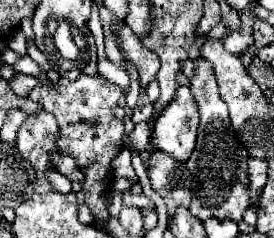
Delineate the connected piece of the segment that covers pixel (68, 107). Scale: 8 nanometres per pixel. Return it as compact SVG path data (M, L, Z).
M79 74L75 81L59 80L53 85L48 79L42 86L37 86L29 94L31 100L37 100L45 112L51 112L57 120L59 126L59 150L63 154L69 154L75 158L77 166L85 174L83 182L83 194L85 194L85 204L89 206L91 214L97 220L107 220L107 190L111 190L111 180L109 180L109 168L111 160L123 150L123 120L115 116L115 106L121 98L121 88L103 76L87 76Z

